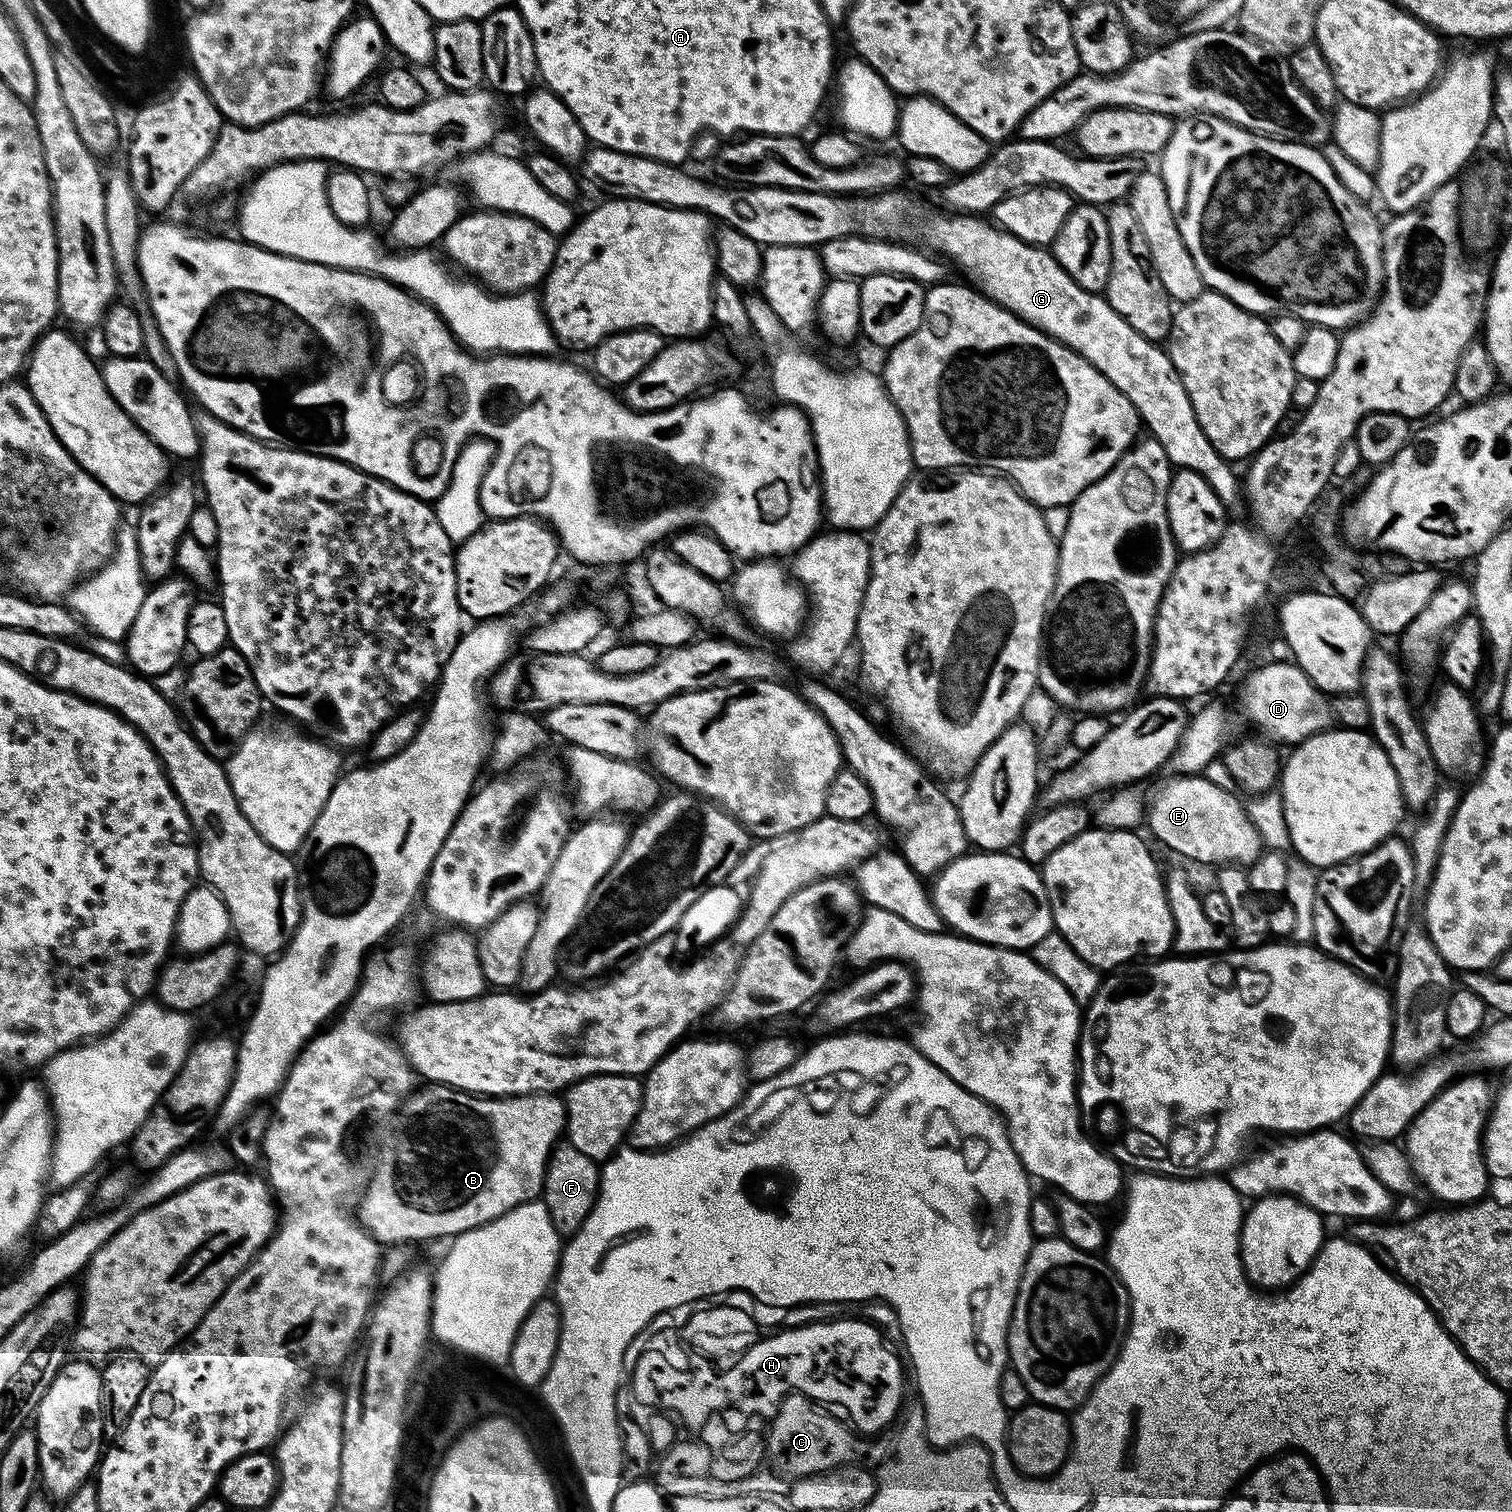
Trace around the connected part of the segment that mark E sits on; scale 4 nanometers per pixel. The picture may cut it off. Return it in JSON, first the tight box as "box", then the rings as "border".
{"box":[1146,776,1264,867],"border":[[[1176,776],[1172,781],[1160,787],[1148,804],[1146,824],[1150,826],[1153,836],[1168,849],[1178,855],[1200,864],[1231,864],[1234,866],[1251,867],[1252,863],[1263,855],[1264,847],[1261,835],[1258,834],[1244,804],[1229,789],[1218,787],[1206,776]]]}

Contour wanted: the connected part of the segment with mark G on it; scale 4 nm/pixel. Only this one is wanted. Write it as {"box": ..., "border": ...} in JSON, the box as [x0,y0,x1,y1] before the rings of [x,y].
{"box":[926,214,1242,509],"border":[[[948,214],[945,217],[926,226],[926,234],[937,253],[943,254],[947,259],[954,259],[958,265],[976,274],[981,295],[1001,304],[1007,312],[1013,312],[1027,324],[1033,324],[1046,335],[1053,336],[1060,344],[1077,352],[1083,360],[1091,362],[1119,392],[1130,398],[1146,432],[1148,428],[1147,435],[1156,440],[1162,450],[1166,450],[1169,464],[1206,478],[1214,494],[1218,494],[1218,498],[1224,503],[1225,509],[1238,507],[1240,500],[1242,504],[1241,477],[1240,480],[1236,477],[1236,472],[1232,469],[1235,467],[1222,454],[1218,454],[1218,450],[1214,450],[1210,438],[1206,438],[1202,426],[1198,426],[1198,418],[1194,414],[1194,406],[1190,406],[1186,386],[1182,386],[1182,378],[1176,373],[1174,362],[1159,343],[1142,338],[1142,334],[1138,334],[1138,330],[1134,330],[1134,326],[1130,326],[1130,322],[1126,322],[1126,318],[1122,318],[1122,314],[1118,314],[1118,310],[1114,310],[1103,295],[1088,292],[1078,286],[1078,282],[1074,282],[1074,278],[1070,278],[1066,270],[1062,270],[1047,247],[1027,244],[991,221],[974,214]]]}

